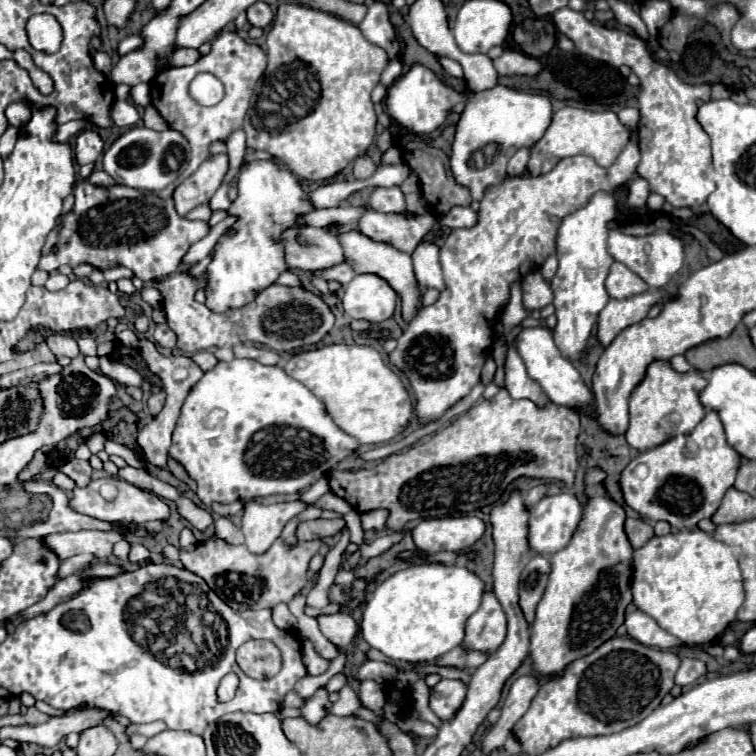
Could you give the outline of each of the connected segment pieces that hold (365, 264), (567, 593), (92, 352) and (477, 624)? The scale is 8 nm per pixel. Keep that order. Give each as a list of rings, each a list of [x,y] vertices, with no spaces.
[[[349,230],[349,232],[341,232],[341,234],[335,234],[339,244],[343,246],[343,252],[345,252],[345,262],[353,268],[355,274],[365,274],[365,272],[371,272],[371,274],[377,274],[381,278],[385,278],[391,288],[401,296],[403,300],[403,318],[405,320],[413,320],[417,316],[417,304],[419,304],[419,286],[417,286],[417,280],[413,276],[413,264],[411,264],[411,254],[405,254],[397,248],[393,248],[391,244],[385,244],[385,242],[377,242],[377,240],[371,240],[369,236],[361,234],[359,230]]]
[[[589,468],[585,472],[585,496],[587,504],[583,506],[583,516],[577,530],[571,536],[571,542],[551,556],[551,574],[541,602],[535,610],[535,620],[531,624],[531,666],[537,676],[547,676],[553,680],[561,676],[565,668],[597,650],[603,642],[611,640],[617,628],[625,622],[625,608],[631,604],[631,574],[633,574],[633,546],[625,534],[625,510],[613,502],[605,490],[607,474],[601,468]]]
[[[80,337],[77,339],[77,343],[78,343],[80,352],[84,356],[96,356],[97,355],[97,344],[94,338]]]
[[[483,592],[479,610],[471,614],[465,624],[465,638],[461,646],[465,650],[479,650],[489,656],[501,646],[505,632],[505,612],[501,610],[499,600],[493,592]]]

